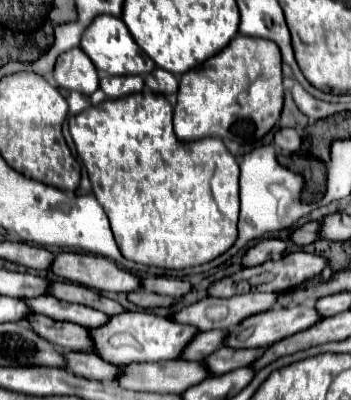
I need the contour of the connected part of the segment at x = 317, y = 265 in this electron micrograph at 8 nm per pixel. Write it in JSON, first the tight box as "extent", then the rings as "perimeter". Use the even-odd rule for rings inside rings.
{"extent":[208,251,326,297],"perimeter":[[[296,251],[296,253],[288,253],[286,257],[278,259],[278,261],[270,261],[270,263],[262,263],[256,267],[248,267],[248,269],[240,269],[238,273],[218,279],[210,285],[208,295],[210,297],[232,297],[238,293],[250,293],[250,291],[284,291],[288,287],[296,287],[300,283],[304,283],[306,279],[322,273],[326,269],[326,259],[318,257],[318,255],[310,255],[304,251]]]}

